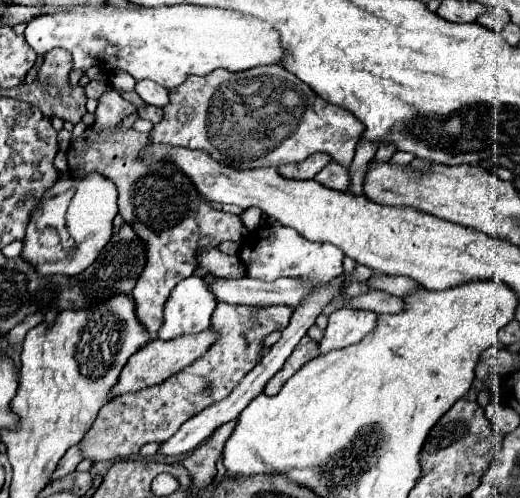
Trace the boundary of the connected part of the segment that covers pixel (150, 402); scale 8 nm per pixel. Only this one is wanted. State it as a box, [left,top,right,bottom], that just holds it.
[79,303,293,461]

